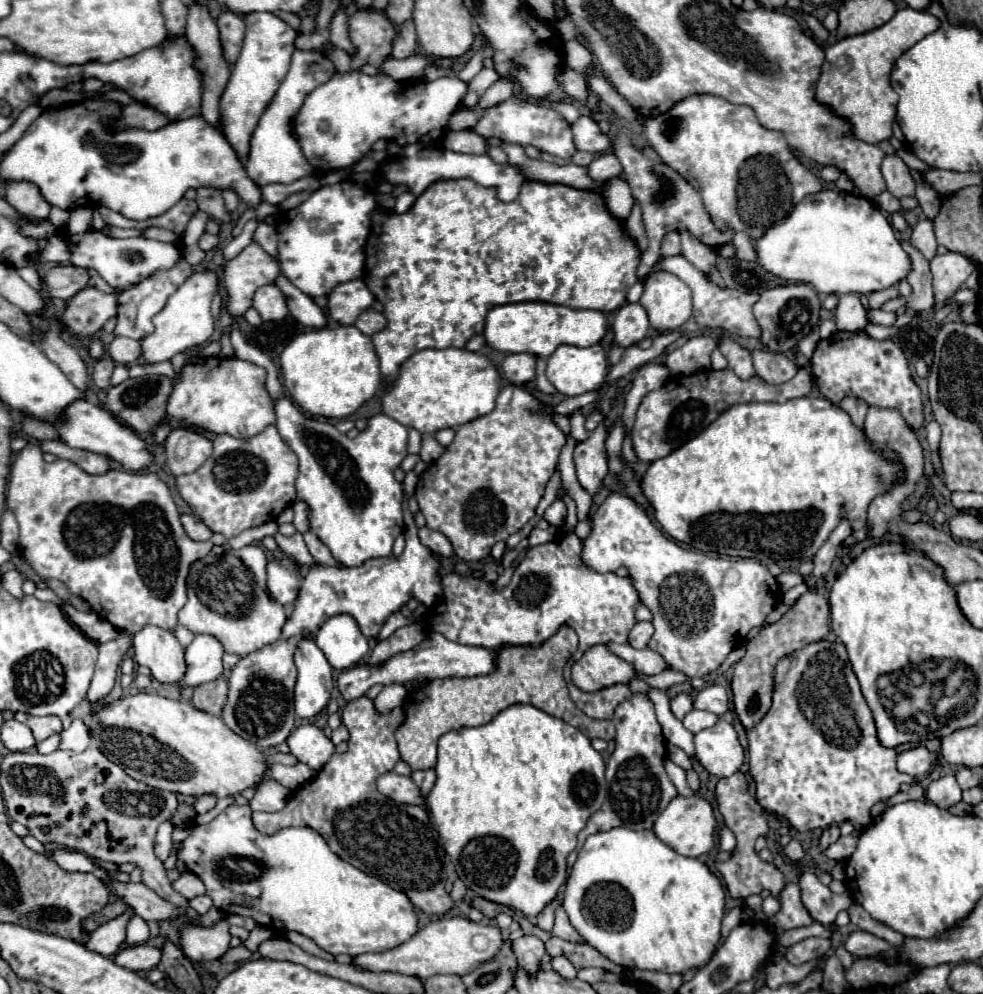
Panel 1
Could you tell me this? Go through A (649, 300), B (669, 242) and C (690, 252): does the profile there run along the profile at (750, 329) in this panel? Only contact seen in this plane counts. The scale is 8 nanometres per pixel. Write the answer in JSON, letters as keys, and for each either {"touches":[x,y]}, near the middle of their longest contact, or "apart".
{"A":{"touches":[683,282]},"B":{"touches":[669,255]},"C":{"touches":[694,264]}}

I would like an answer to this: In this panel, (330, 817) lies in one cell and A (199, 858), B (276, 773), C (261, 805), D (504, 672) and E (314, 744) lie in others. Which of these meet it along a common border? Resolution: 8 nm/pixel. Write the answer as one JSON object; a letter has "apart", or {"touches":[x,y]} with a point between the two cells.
{"A":{"touches":[336,855]},"B":{"touches":[306,783]},"C":{"touches":[275,811]},"D":{"touches":[396,729]},"E":{"touches":[326,762]}}

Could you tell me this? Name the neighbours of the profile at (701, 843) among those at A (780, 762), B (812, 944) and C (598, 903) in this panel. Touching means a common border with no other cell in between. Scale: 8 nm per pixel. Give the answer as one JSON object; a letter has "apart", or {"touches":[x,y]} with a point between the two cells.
{"A":"apart","B":"apart","C":{"touches":[671,847]}}

